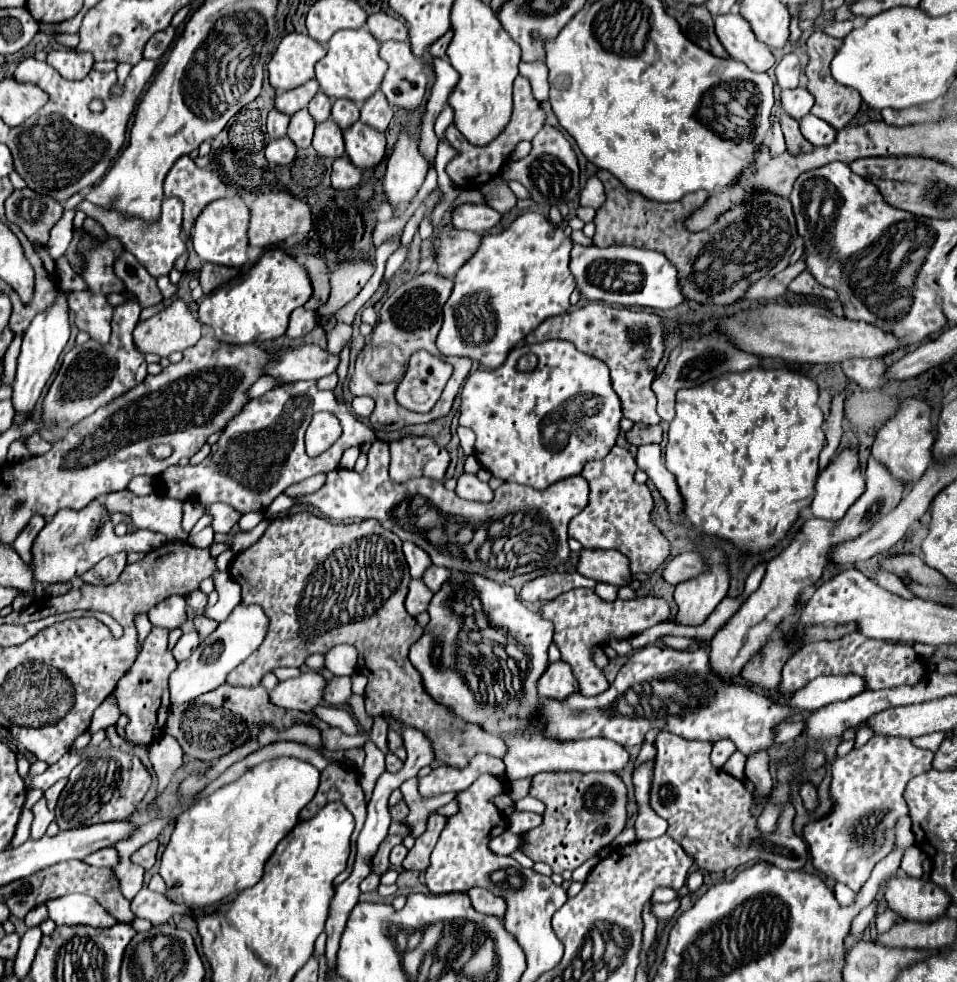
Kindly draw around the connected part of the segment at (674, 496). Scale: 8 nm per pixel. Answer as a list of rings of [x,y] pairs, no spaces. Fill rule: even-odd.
[[[656,443],[638,447],[636,465],[652,479],[652,483],[656,485],[660,495],[666,499],[672,519],[674,521],[682,519],[682,497],[678,493],[678,485],[674,481],[674,475],[670,475],[670,471],[664,467],[664,461],[660,457],[660,447]]]

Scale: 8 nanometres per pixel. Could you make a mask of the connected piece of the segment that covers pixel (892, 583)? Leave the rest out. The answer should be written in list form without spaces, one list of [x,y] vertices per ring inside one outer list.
[[[880,571],[876,583],[878,583],[880,587],[884,587],[886,591],[890,591],[890,593],[894,593],[894,595],[900,595],[900,597],[904,597],[904,599],[914,597],[914,595],[906,589],[906,585],[904,585],[896,575],[892,575],[892,573],[884,573],[884,571]]]

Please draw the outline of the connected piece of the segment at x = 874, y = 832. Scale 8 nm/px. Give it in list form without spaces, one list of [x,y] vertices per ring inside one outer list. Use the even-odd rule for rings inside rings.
[[[878,735],[872,737],[864,747],[852,749],[846,757],[836,759],[832,765],[832,783],[828,789],[832,799],[832,811],[822,819],[804,825],[804,833],[802,833],[810,849],[812,865],[826,877],[834,879],[836,883],[844,883],[858,893],[860,887],[870,877],[874,865],[894,849],[898,817],[908,815],[908,807],[904,799],[904,789],[908,781],[920,773],[930,771],[932,759],[934,755],[930,755],[930,751],[922,751],[914,747],[910,739],[892,739],[892,737],[878,737]]]

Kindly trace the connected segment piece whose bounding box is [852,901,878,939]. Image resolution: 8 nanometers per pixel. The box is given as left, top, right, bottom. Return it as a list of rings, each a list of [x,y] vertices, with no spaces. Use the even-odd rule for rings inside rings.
[[[872,901],[868,907],[864,907],[852,921],[852,935],[858,939],[862,935],[862,931],[868,927],[868,923],[876,917],[876,909],[878,909],[878,901]]]

